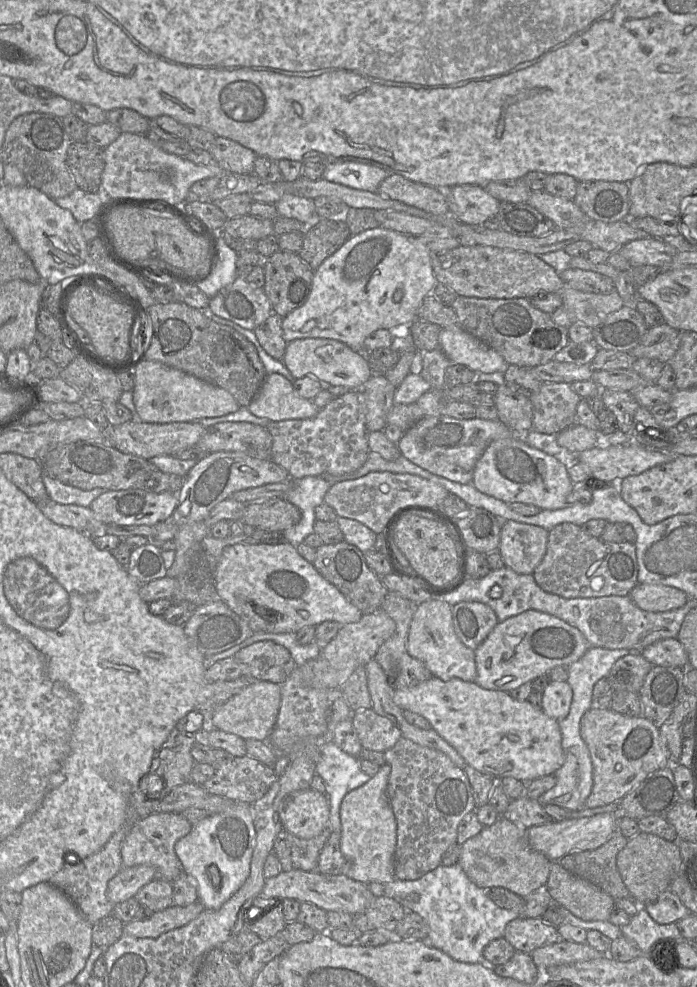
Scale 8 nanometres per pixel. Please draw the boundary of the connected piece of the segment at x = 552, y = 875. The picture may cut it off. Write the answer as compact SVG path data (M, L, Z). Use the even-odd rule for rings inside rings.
M552 862L546 887L556 904L584 921L608 922L616 903L607 893L576 877L559 862Z

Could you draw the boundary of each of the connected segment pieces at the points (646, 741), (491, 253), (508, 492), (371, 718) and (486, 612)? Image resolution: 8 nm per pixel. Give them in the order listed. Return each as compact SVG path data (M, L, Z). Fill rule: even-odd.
M591 708L581 718L580 734L589 749L593 767L593 787L584 809L621 800L649 774L673 763L659 728L644 716L630 717L611 709Z
M463 243L451 250L434 254L432 256L432 268L437 282L450 287L459 296L483 299L530 298L539 292L560 293L565 287L560 274L544 262L540 255L487 245Z
M503 438L492 441L477 461L471 484L481 493L505 503L525 503L540 510L557 510L567 506L567 497L574 489L567 467L556 457L532 448L519 438Z
M371 708L354 711L350 720L363 748L366 749L384 752L403 737L400 729L391 720Z
M459 602L451 610L456 635L472 650L487 638L499 622L495 612L480 602Z

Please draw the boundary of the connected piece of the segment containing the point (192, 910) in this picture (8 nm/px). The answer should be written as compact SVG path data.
M200 901L183 907L171 905L162 911L154 912L144 920L126 923L123 934L136 938L157 938L161 934L187 925L204 910L205 907Z

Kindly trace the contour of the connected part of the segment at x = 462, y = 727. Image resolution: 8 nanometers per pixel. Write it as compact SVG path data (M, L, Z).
M432 676L415 686L394 691L394 703L402 710L410 710L426 718L442 738L462 756L465 762L491 778L514 777L524 783L552 775L565 762L562 735L557 720L547 716L530 702L517 701L508 692L488 690L475 682L459 678L444 681Z

